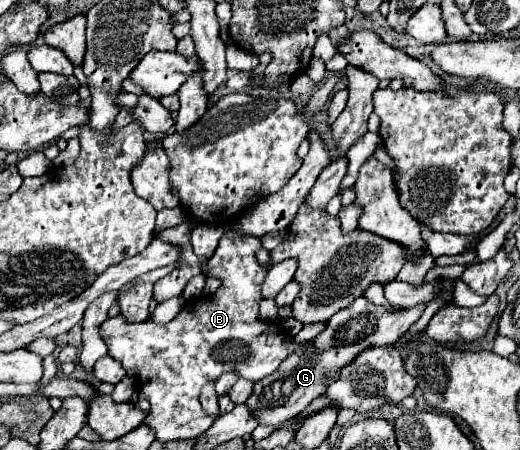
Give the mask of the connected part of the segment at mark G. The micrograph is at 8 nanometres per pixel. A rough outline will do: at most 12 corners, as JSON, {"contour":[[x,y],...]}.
{"contour":[[356,298],[310,344],[256,382],[260,424],[300,414],[370,346],[424,312]]}

